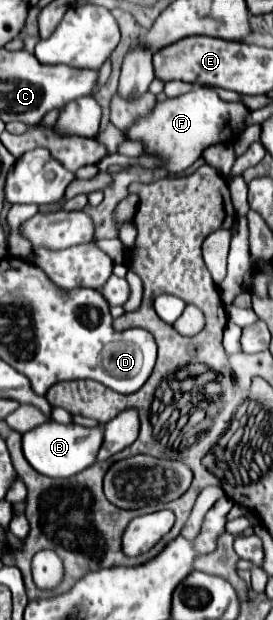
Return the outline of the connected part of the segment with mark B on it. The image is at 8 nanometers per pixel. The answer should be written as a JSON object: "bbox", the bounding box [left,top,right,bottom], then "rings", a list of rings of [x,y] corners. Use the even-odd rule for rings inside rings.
{"bbox":[22,421,102,477],"rings":[[[50,421],[50,423],[42,423],[38,427],[34,427],[32,431],[24,433],[22,437],[22,451],[24,451],[24,457],[26,461],[42,475],[46,477],[72,477],[80,471],[84,471],[86,467],[90,467],[94,461],[96,461],[96,453],[98,453],[98,445],[102,443],[102,425],[98,427],[82,427],[82,425],[60,425],[56,421]]]}

